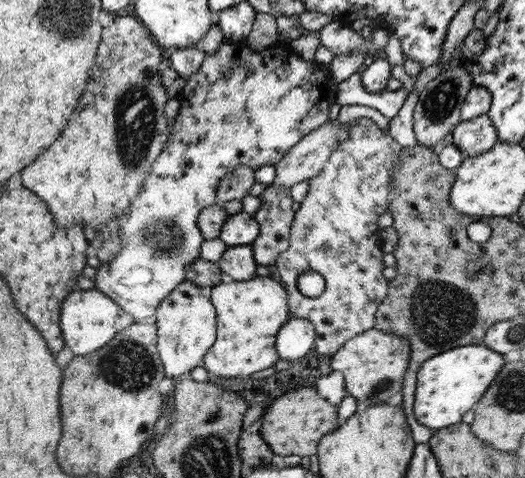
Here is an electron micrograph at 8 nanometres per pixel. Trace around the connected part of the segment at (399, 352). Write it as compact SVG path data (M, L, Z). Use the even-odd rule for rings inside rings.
M374 328L349 339L337 354L328 360L333 371L343 373L348 394L352 395L357 403L372 406L388 402L392 395L402 389L404 374L411 366L410 355L413 355L413 349L408 339Z

